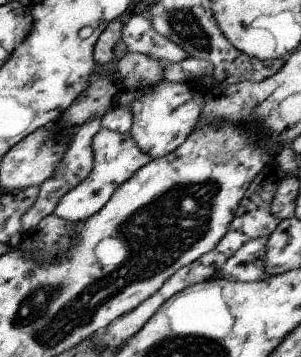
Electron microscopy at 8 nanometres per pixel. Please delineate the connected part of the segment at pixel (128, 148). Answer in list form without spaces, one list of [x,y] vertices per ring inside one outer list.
[[[100,127],[94,134],[90,143],[92,149],[92,168],[88,174],[71,191],[61,197],[59,203],[52,211],[57,217],[70,222],[82,222],[84,219],[97,214],[113,192],[124,181],[127,181],[137,170],[147,165],[152,159],[143,153],[133,141],[130,132],[116,132],[106,127]]]

